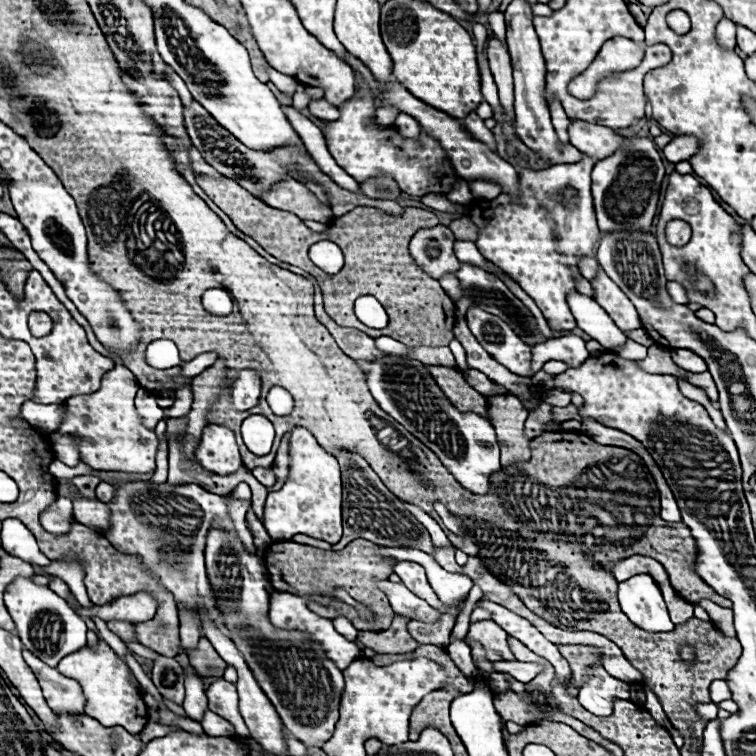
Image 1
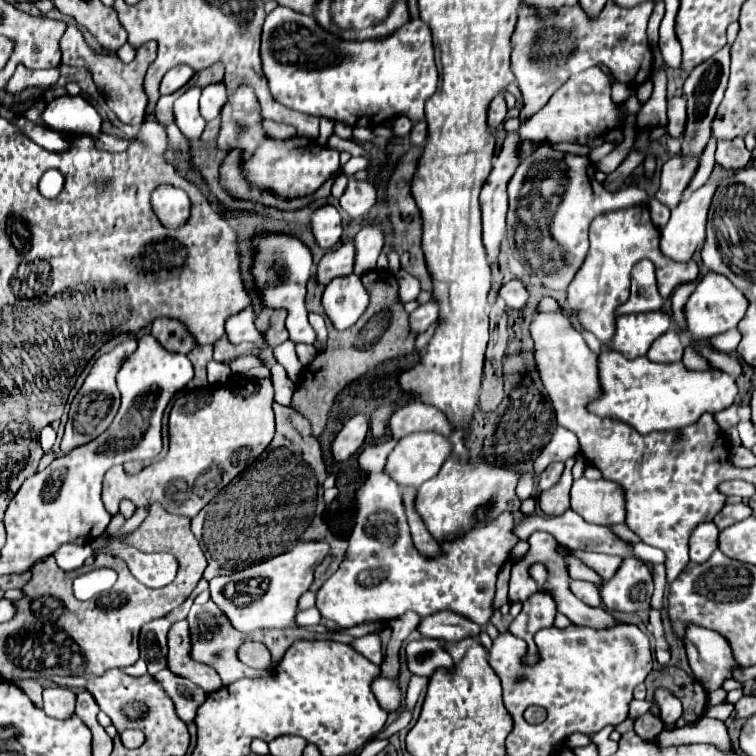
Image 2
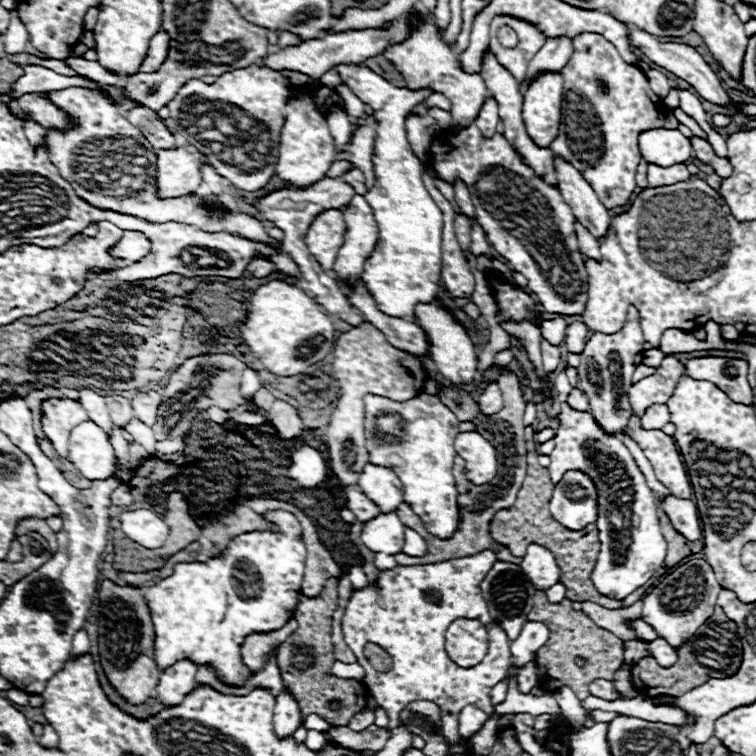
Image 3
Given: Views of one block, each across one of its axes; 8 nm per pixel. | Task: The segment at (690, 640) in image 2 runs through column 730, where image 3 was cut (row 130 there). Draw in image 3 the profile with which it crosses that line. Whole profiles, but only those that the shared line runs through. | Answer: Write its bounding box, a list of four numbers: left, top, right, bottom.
[638,130,692,166]

